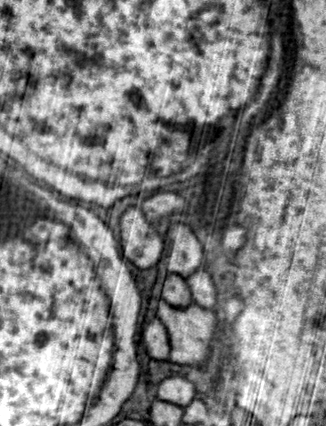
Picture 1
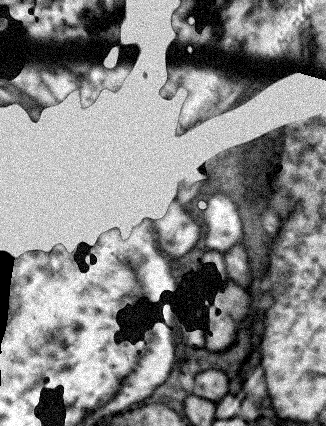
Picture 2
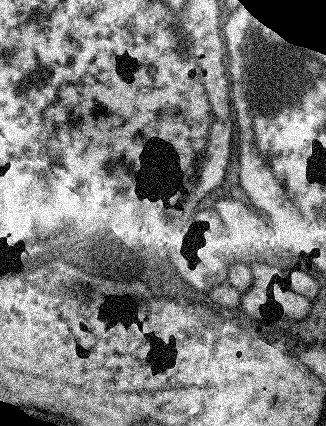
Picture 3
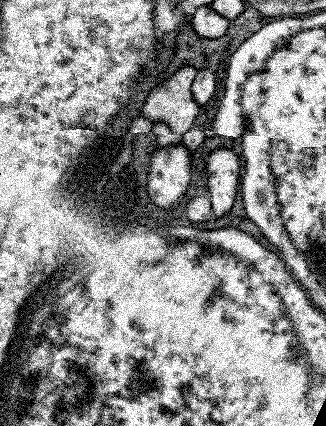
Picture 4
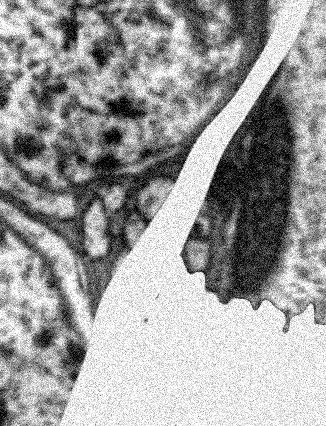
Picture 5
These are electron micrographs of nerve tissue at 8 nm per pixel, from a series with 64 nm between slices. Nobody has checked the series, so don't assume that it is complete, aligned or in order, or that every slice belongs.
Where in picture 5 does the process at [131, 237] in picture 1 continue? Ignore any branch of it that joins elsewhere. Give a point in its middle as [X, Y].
[96, 243]

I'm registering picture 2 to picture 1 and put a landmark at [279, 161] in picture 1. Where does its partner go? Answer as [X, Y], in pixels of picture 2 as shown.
[321, 131]

